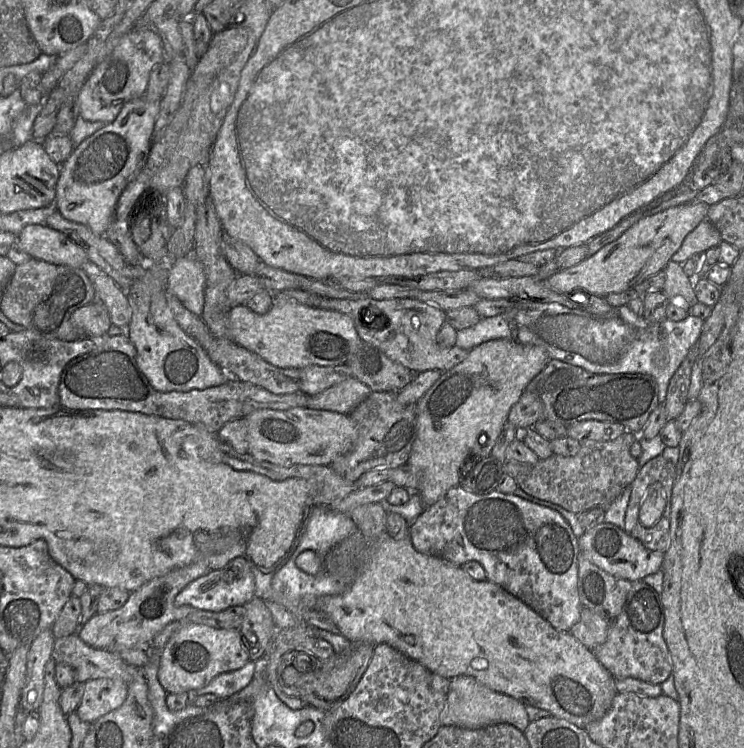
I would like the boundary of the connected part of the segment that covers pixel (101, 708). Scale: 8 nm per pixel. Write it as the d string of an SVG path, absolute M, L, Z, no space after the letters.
M116 679L89 680L84 685L81 703L75 712L88 724L120 707L128 695L128 685Z

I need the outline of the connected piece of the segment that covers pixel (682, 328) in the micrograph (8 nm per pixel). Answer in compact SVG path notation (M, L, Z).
M531 300L514 301L506 312L485 317L468 328L458 330L455 346L462 349L472 348L495 339L507 339L526 346L543 347L550 359L581 367L594 374L646 374L653 377L658 385L658 401L664 404L670 380L680 367L690 350L697 343L704 321L688 314L680 321L668 318L658 323L650 323L644 317L636 315L627 305L612 307L604 315L593 314L582 309L572 309L555 302L537 302Z

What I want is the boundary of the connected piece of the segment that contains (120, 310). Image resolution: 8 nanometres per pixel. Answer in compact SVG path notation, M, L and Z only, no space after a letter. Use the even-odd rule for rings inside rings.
M86 262L82 269L90 278L96 301L100 301L107 308L112 324L127 331L132 317L132 306L124 291L101 268Z

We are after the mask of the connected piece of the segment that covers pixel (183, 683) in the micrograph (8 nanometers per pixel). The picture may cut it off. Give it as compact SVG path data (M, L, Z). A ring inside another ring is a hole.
M184 623L160 651L158 679L167 693L182 693L206 686L217 675L242 668L250 661L249 652L239 629L215 629L202 624Z

